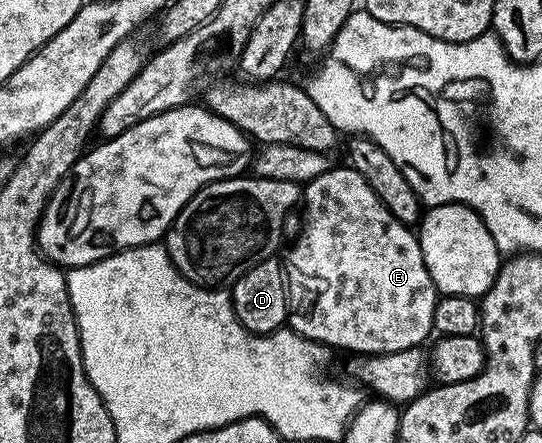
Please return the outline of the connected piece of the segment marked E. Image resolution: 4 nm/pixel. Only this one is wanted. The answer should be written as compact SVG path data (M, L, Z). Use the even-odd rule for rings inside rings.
M343 164L343 166L336 165L330 170L321 172L321 176L317 176L313 181L306 183L301 190L301 211L303 210L303 231L299 234L299 239L291 246L291 251L287 254L287 262L285 258L285 277L292 287L300 286L303 290L312 290L315 293L315 303L312 304L311 310L299 310L290 315L289 326L290 329L294 330L295 333L300 334L302 338L308 338L314 342L321 342L324 346L328 348L334 348L336 351L339 350L352 350L355 356L370 356L372 354L392 354L393 352L401 352L402 350L408 350L414 346L423 346L426 343L427 337L432 337L433 331L431 325L433 324L433 308L437 304L437 300L440 295L437 293L433 280L429 276L429 268L425 268L425 260L421 256L421 248L419 247L419 239L417 237L416 231L410 226L406 226L401 220L397 220L393 216L393 212L389 212L389 208L385 208L385 204L381 204L381 200L377 196L377 192L373 192L373 188L365 180L365 176L361 176L356 170L352 170L350 165Z

